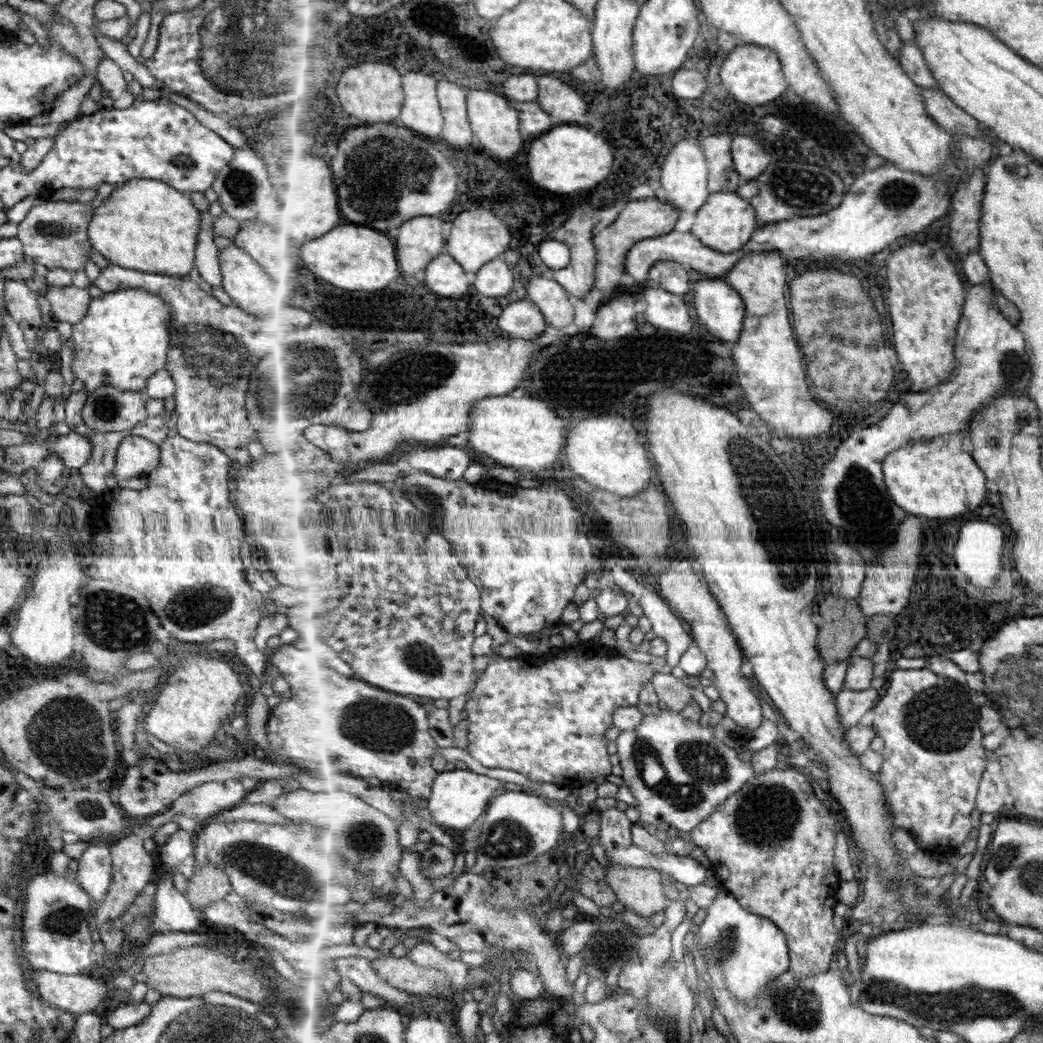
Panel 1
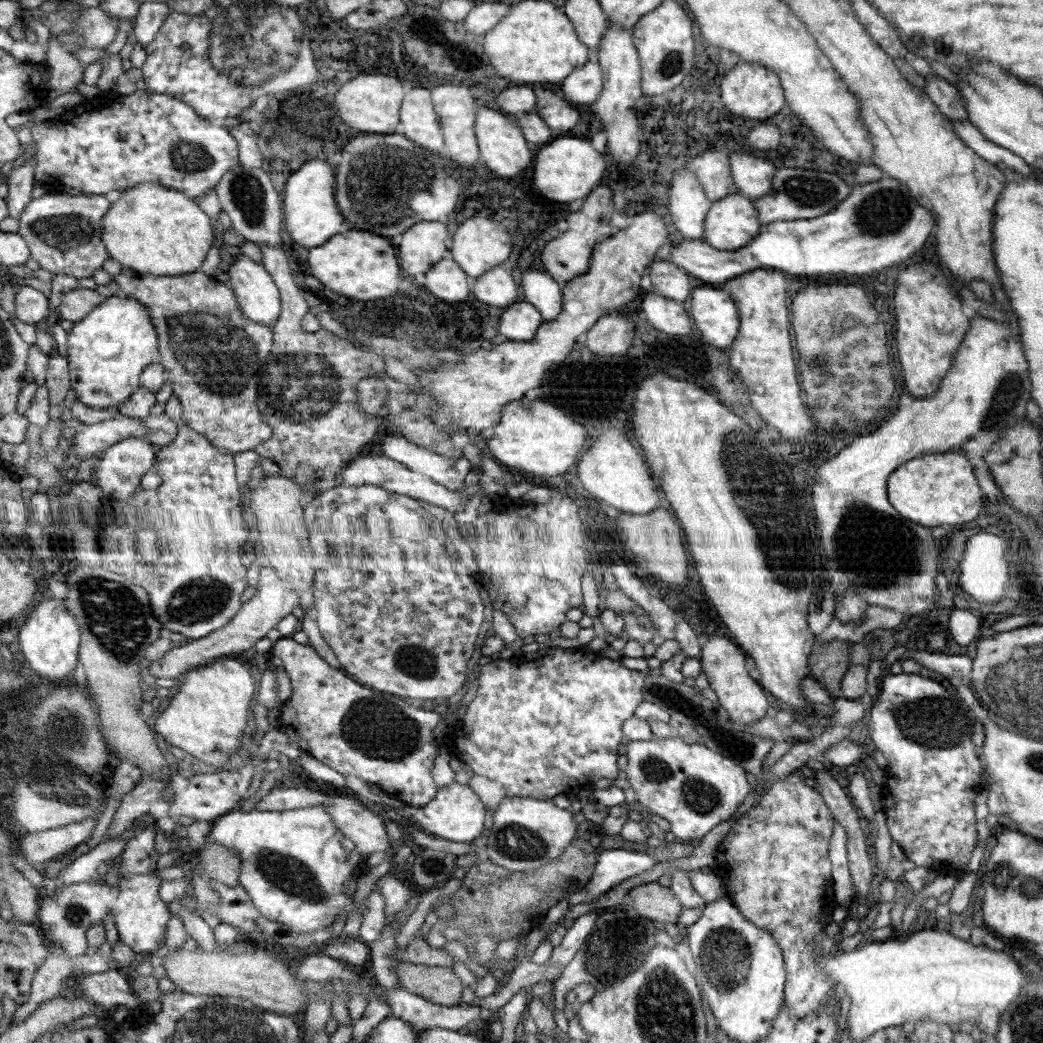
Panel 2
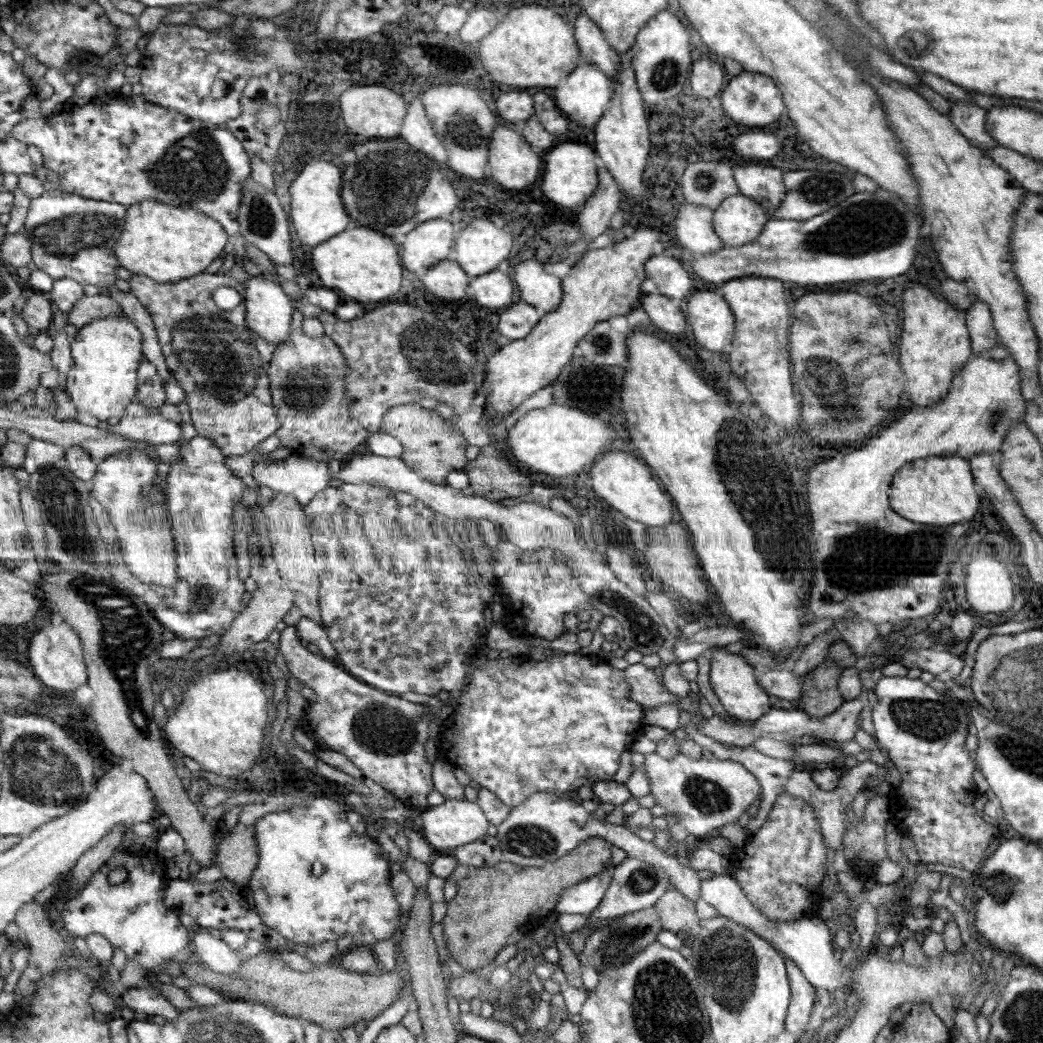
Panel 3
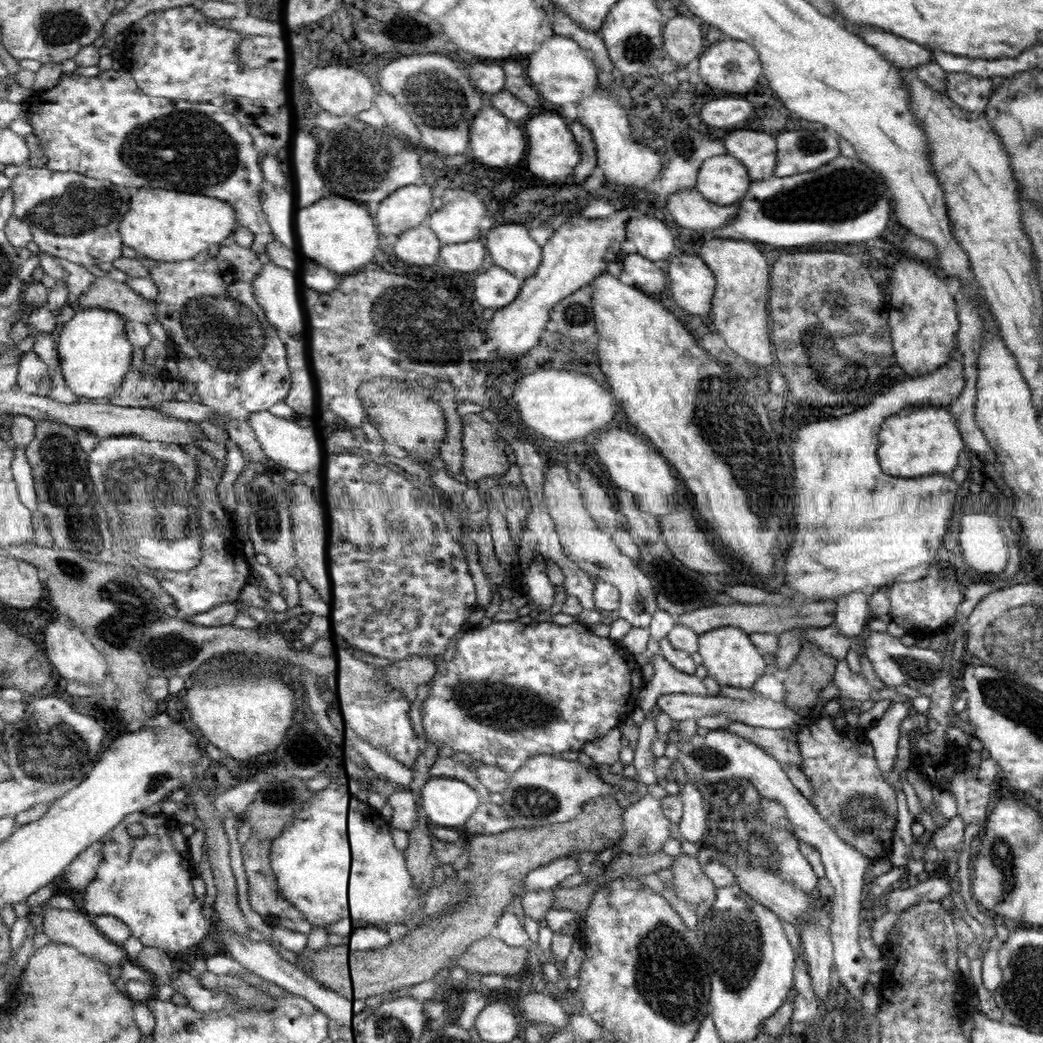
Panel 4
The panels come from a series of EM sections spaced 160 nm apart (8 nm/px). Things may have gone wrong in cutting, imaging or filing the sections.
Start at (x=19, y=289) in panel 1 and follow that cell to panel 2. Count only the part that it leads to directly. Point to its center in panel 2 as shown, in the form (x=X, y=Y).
(x=31, y=305)

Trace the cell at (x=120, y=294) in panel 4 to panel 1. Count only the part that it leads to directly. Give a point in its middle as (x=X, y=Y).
(x=71, y=305)

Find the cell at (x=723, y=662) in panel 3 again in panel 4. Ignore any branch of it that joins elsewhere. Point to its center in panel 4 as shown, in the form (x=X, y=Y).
(x=728, y=656)

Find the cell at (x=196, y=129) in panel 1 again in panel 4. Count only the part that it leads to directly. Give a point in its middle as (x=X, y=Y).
(x=104, y=126)

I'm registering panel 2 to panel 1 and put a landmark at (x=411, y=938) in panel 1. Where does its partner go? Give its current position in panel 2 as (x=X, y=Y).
(x=411, y=944)

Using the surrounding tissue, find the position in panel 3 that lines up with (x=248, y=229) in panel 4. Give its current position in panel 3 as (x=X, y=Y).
(x=248, y=257)

